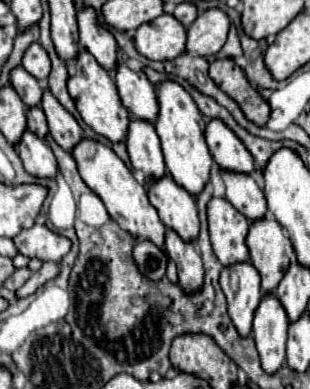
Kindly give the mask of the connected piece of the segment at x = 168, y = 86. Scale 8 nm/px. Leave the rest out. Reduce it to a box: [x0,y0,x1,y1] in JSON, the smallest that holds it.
[154,81,214,197]

